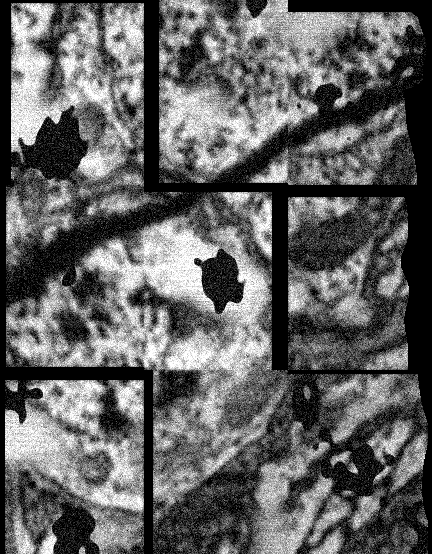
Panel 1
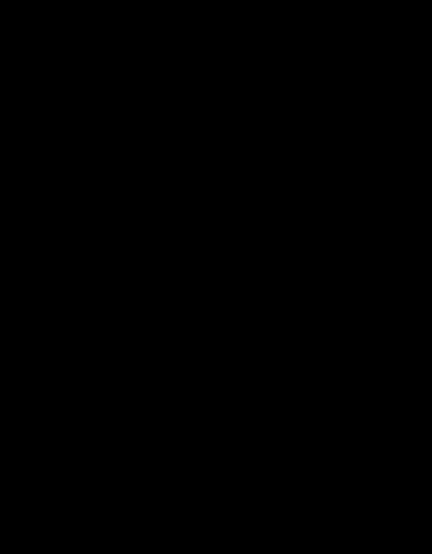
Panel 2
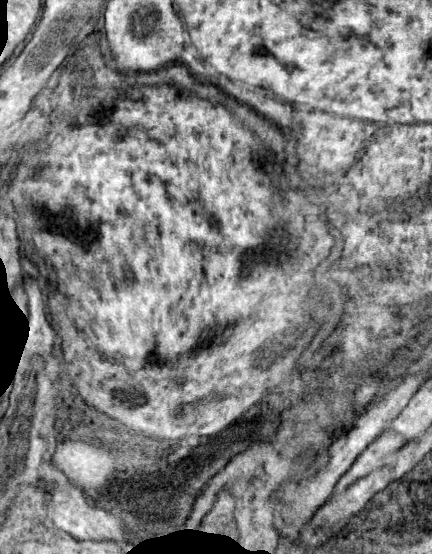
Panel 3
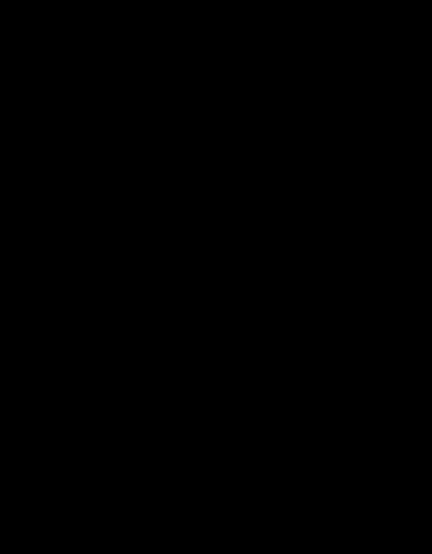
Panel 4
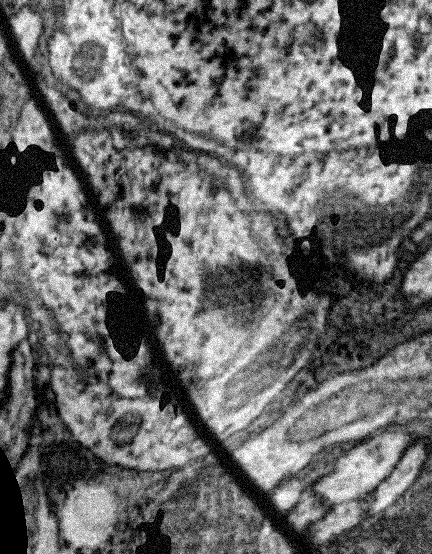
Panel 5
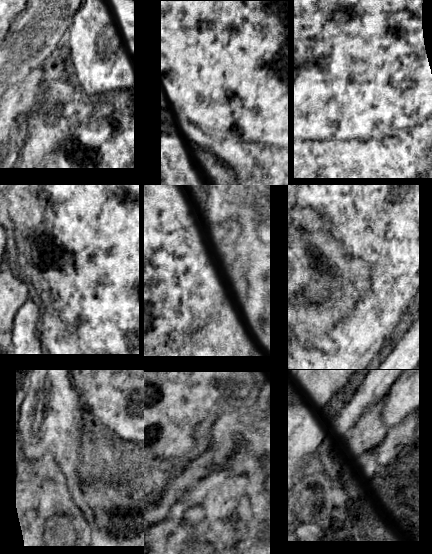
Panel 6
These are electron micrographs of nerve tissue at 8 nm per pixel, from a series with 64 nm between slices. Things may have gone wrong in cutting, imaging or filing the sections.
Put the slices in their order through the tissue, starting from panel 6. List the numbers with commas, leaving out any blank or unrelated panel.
6, 3, 1, 5

